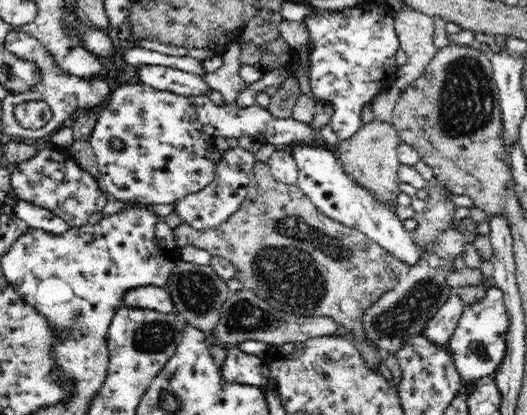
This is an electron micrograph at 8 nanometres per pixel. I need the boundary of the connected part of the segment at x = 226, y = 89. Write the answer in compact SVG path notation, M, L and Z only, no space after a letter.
M238 41L229 43L221 55L222 67L214 73L203 76L203 80L211 90L223 94L225 105L235 102L242 89L247 86L240 75L242 65L239 57L241 57L241 45L239 46Z

